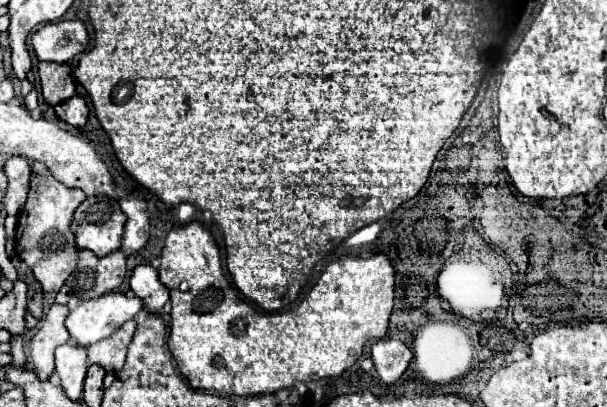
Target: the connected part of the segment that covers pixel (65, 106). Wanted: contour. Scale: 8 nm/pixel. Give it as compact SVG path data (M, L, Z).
M73 96L69 98L67 102L61 102L55 106L55 112L57 116L71 124L71 126L85 126L87 122L87 116L89 116L89 108L87 108L87 102L81 98L81 96Z

